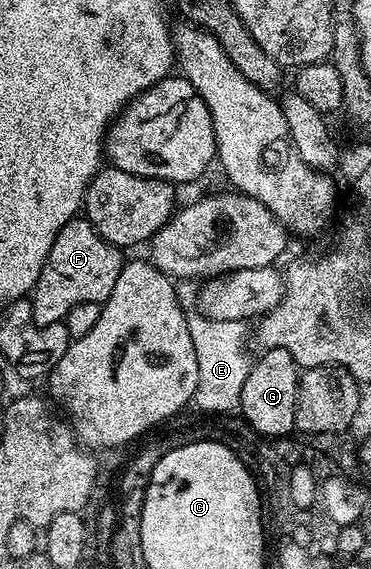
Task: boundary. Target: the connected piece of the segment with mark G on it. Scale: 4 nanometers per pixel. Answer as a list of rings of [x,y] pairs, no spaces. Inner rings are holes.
[[[271,348],[252,363],[243,383],[239,414],[251,429],[268,438],[280,439],[295,427],[295,400],[299,367],[287,348]]]

